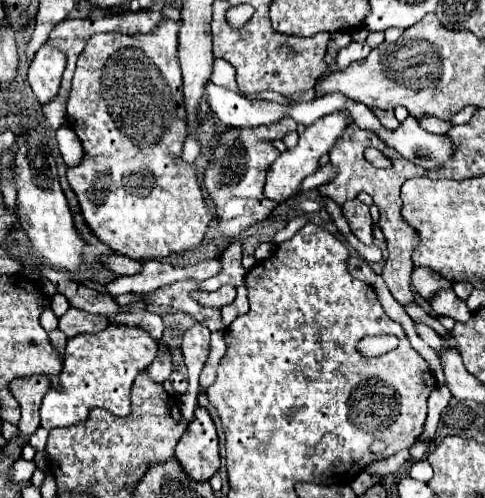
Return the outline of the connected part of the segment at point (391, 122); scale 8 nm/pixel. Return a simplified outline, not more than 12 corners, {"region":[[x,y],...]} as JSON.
{"region":[[373,109],[381,124],[390,131],[400,125],[392,110]]}

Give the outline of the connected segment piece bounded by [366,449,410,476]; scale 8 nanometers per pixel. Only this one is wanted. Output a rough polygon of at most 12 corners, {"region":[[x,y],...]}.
{"region":[[408,449],[374,462],[366,471],[385,476],[397,472],[409,459]]}

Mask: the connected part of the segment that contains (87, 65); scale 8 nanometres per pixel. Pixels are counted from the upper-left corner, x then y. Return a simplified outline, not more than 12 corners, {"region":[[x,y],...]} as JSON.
{"region":[[178,23],[92,35],[68,169],[116,253],[192,249],[212,219],[186,139]]}

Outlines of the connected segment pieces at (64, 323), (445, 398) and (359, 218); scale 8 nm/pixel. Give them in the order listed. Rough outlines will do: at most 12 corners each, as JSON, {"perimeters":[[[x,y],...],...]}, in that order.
{"perimeters":[[[68,309],[60,317],[60,329],[66,337],[80,331],[100,331],[104,323],[100,315]],[[448,387],[428,399],[428,417],[416,443],[434,439],[440,413],[452,399]],[[352,199],[342,213],[352,233],[372,245],[372,219],[368,205]]]}

